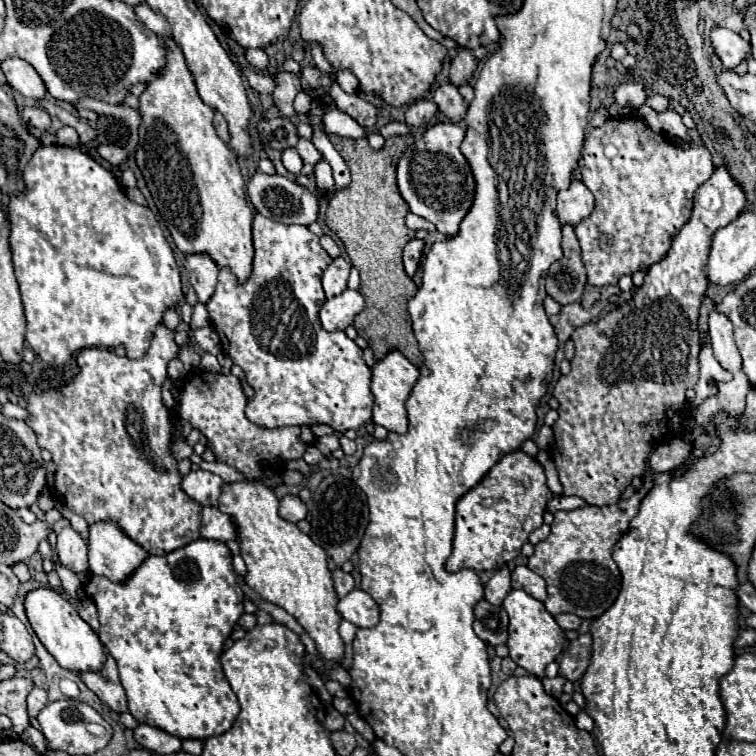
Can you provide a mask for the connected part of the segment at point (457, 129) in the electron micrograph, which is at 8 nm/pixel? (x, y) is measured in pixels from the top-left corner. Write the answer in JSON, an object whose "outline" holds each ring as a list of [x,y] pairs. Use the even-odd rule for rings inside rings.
{"outline":[[[441,122],[431,126],[413,146],[409,146],[403,156],[399,158],[397,164],[397,184],[399,184],[399,192],[403,196],[403,200],[407,202],[409,210],[429,222],[435,224],[435,228],[441,234],[447,236],[455,236],[455,232],[459,230],[459,222],[463,220],[463,216],[467,214],[467,208],[471,206],[473,200],[473,192],[475,192],[475,180],[471,174],[471,168],[465,160],[465,156],[461,154],[459,146],[465,138],[465,128],[461,124],[453,124],[453,122]]]}

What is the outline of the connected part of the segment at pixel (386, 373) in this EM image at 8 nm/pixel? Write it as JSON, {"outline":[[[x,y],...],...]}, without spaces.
{"outline":[[[391,350],[385,358],[377,360],[373,366],[373,396],[375,396],[375,406],[373,406],[373,422],[385,426],[391,432],[405,434],[407,432],[407,412],[405,412],[405,400],[413,388],[413,384],[419,378],[417,366],[413,366],[399,350]]]}

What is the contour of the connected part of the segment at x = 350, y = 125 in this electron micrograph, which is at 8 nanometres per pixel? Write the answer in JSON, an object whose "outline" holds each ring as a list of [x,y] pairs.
{"outline":[[[331,108],[323,114],[323,124],[325,124],[327,134],[339,134],[339,136],[347,136],[353,140],[369,136],[369,132],[365,128],[361,128],[349,114],[345,114],[337,108]]]}

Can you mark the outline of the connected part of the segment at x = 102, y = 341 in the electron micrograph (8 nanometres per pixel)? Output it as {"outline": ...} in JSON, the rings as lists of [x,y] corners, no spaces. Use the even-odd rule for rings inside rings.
{"outline":[[[59,144],[41,146],[23,170],[23,184],[25,186],[23,186],[21,194],[11,196],[11,232],[15,232],[15,236],[11,234],[11,252],[13,252],[15,276],[19,282],[21,300],[23,300],[23,308],[25,308],[25,318],[27,318],[27,334],[25,334],[27,344],[49,366],[65,366],[73,358],[75,352],[79,352],[83,348],[95,348],[95,346],[97,348],[115,348],[119,344],[125,344],[125,348],[129,350],[129,358],[141,358],[149,348],[155,326],[161,322],[163,312],[167,308],[173,308],[183,298],[181,276],[179,276],[179,268],[177,268],[173,250],[171,250],[169,242],[165,240],[153,212],[147,206],[139,206],[139,204],[131,202],[123,194],[119,182],[113,178],[111,172],[107,172],[103,166],[99,166],[85,152],[81,152],[77,148],[69,148],[69,146],[59,146]],[[135,284],[139,284],[139,304],[135,304]]]}

